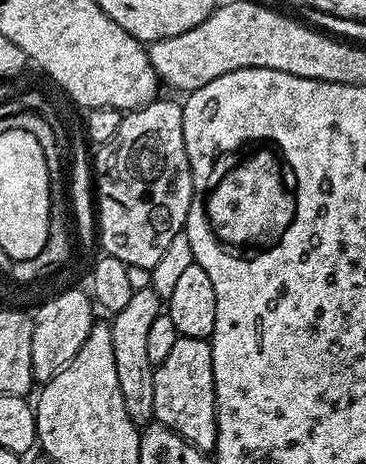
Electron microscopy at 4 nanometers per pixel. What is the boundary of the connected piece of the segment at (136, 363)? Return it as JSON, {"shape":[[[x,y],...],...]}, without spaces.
{"shape":[[[151,288],[135,290],[129,304],[112,317],[110,328],[113,336],[114,359],[117,367],[117,380],[125,400],[126,412],[136,426],[142,428],[154,419],[153,376],[155,369],[146,351],[150,325],[163,312],[163,300]]]}

